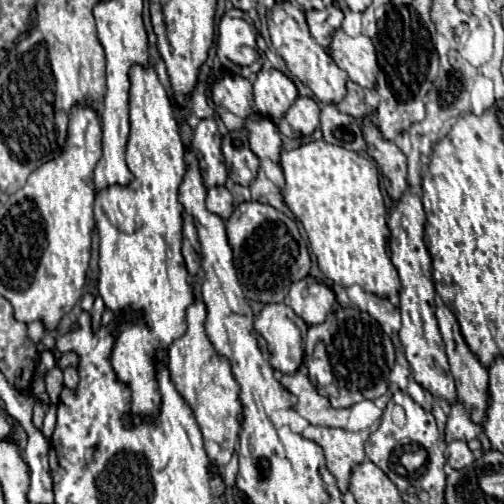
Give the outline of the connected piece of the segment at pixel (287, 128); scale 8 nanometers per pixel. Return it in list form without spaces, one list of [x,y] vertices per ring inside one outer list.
[[[298,97],[286,115],[280,119],[278,129],[286,137],[312,135],[320,125],[320,107],[310,97]]]

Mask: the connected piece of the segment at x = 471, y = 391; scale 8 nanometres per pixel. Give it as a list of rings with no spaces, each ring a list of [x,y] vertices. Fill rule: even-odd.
[[[438,305],[436,307],[436,319],[438,319],[438,327],[440,327],[440,333],[442,333],[442,339],[444,339],[444,345],[446,345],[446,355],[448,355],[448,361],[450,361],[450,373],[452,373],[452,377],[456,381],[458,399],[470,411],[472,421],[482,425],[484,423],[484,411],[486,411],[486,405],[488,405],[488,395],[486,395],[488,371],[480,363],[480,359],[470,351],[470,347],[466,345],[466,341],[464,341],[464,337],[460,333],[460,325],[456,321],[456,315],[448,305]]]

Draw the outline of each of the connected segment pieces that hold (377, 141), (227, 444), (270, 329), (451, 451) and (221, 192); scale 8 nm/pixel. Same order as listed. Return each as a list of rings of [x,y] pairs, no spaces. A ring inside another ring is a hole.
[[[368,121],[364,127],[364,139],[368,143],[368,155],[378,163],[384,179],[388,181],[390,199],[400,199],[400,195],[404,195],[408,189],[408,167],[404,153],[392,141],[382,139],[378,127],[372,121]]]
[[[192,303],[186,311],[188,331],[168,347],[168,371],[176,391],[194,411],[196,423],[200,425],[200,431],[204,435],[204,447],[210,461],[222,469],[232,459],[240,435],[240,387],[232,377],[228,361],[220,357],[210,343],[204,329],[204,319],[204,303]]]
[[[268,303],[254,321],[254,329],[266,339],[270,355],[278,361],[278,369],[294,375],[304,359],[302,333],[288,317],[284,303]]]
[[[450,441],[446,445],[446,461],[454,469],[464,469],[474,461],[474,455],[466,441]]]
[[[212,187],[206,195],[206,207],[214,215],[220,215],[224,221],[232,215],[232,195],[228,187]]]

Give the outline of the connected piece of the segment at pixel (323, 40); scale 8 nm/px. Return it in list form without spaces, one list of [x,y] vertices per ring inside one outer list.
[[[328,5],[324,9],[316,9],[316,11],[304,11],[306,15],[306,21],[308,21],[308,27],[310,27],[310,33],[312,37],[316,39],[316,43],[320,43],[326,51],[328,49],[328,43],[330,43],[330,35],[340,29],[340,23],[342,23],[342,9],[336,7],[336,5]]]

